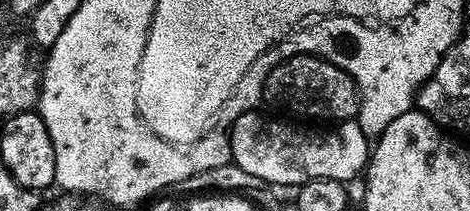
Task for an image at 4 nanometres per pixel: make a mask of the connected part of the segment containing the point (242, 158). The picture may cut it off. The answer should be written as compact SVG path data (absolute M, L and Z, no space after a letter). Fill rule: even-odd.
M259 111L243 113L231 125L231 161L272 187L298 187L313 179L351 183L358 173L360 176L366 170L368 133L355 119L338 122L334 127L319 128L323 129L306 129L303 125L274 121L271 117L262 117Z

